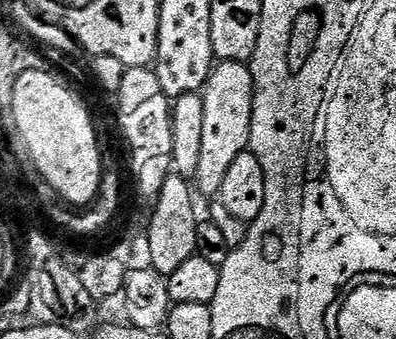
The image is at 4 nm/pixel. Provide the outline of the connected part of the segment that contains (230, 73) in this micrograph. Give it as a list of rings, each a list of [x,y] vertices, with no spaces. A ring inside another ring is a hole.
[[[219,61],[211,70],[207,84],[201,90],[205,103],[205,128],[201,130],[201,163],[193,178],[200,194],[214,198],[237,155],[248,152],[251,144],[251,124],[255,106],[255,74],[250,64],[241,61]]]

